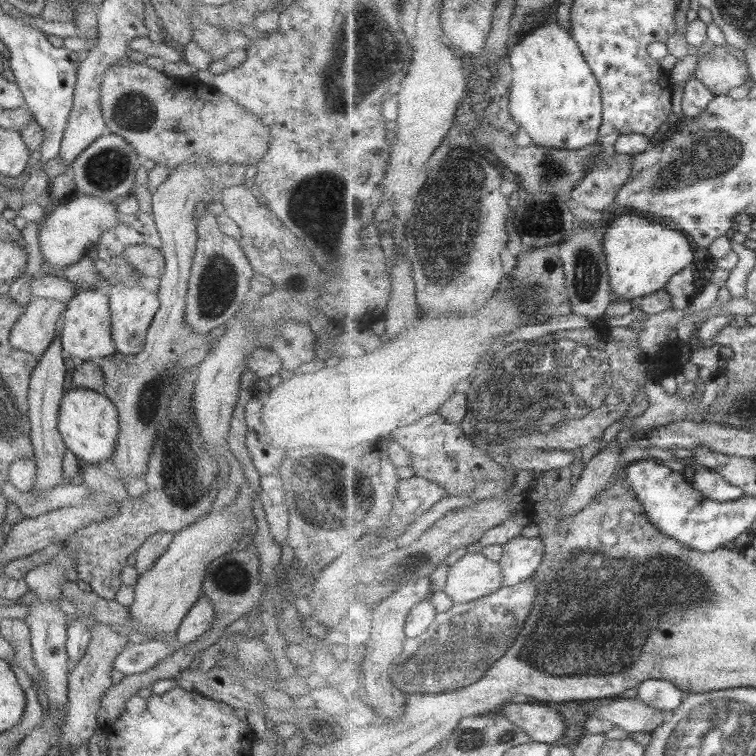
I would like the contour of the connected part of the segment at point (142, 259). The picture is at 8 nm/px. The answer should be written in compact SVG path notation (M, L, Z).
M136 244L126 247L122 258L128 262L128 266L136 274L147 277L158 277L166 270L166 260L162 250L158 251L144 244Z

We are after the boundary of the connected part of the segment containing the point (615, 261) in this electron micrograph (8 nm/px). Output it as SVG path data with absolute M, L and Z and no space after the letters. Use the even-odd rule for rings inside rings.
M618 213L613 225L608 227L603 237L613 292L618 293L621 300L640 301L648 293L657 293L666 288L674 276L689 269L696 260L696 246L692 246L692 239L682 234L682 230L639 214Z

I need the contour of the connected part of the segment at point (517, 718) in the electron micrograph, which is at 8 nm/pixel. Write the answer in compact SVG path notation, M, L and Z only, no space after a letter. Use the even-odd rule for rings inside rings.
M509 703L503 712L505 718L524 728L535 742L552 745L564 738L566 722L558 710L530 703Z

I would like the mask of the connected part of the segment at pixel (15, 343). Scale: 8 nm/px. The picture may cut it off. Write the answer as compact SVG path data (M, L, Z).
M33 297L27 304L27 310L14 324L10 334L10 344L16 350L29 352L41 357L54 342L58 334L59 322L69 301Z

